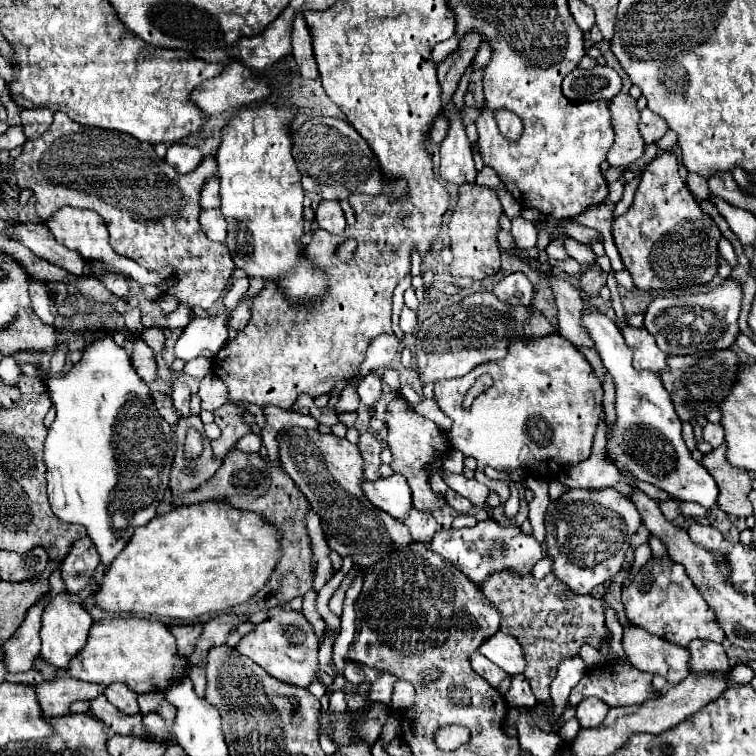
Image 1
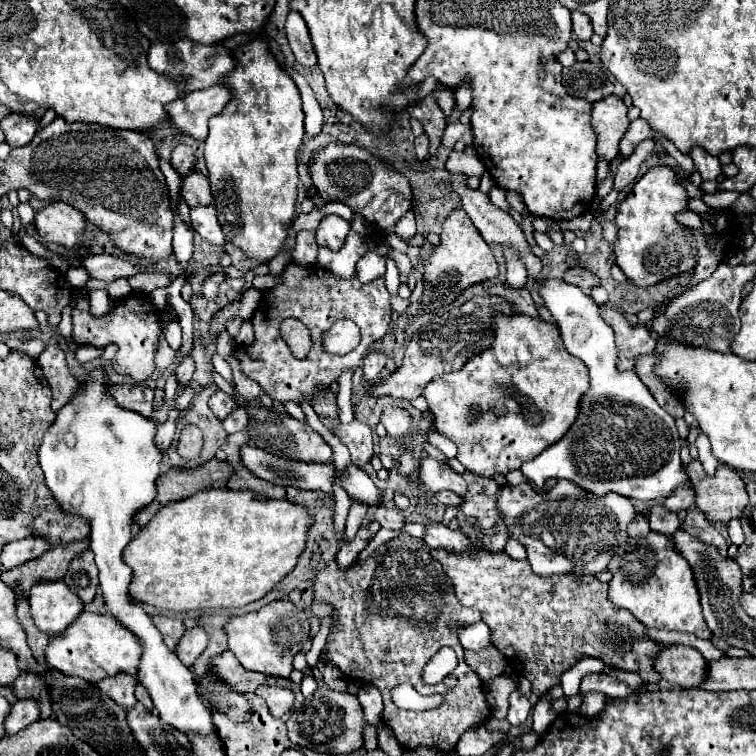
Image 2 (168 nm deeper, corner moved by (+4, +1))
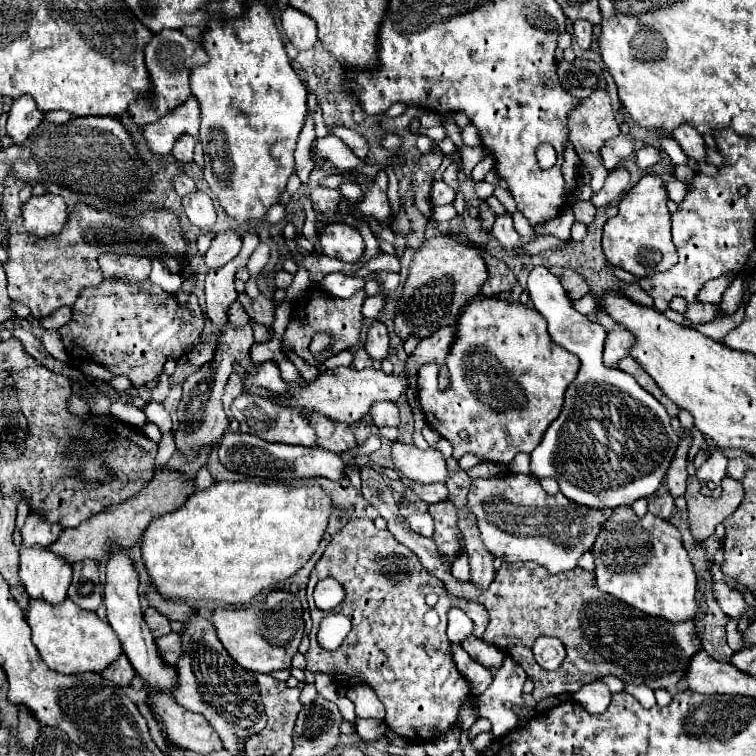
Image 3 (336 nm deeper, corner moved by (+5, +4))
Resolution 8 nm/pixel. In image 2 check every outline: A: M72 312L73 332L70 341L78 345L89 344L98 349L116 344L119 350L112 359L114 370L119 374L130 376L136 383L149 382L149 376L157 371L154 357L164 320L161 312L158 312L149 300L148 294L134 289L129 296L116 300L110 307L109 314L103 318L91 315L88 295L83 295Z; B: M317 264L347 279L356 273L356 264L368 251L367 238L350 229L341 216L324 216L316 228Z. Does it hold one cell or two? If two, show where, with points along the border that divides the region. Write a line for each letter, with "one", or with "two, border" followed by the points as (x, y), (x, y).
A: one
B: two, border (350, 229), (341, 246), (337, 249), (323, 245), (320, 247)

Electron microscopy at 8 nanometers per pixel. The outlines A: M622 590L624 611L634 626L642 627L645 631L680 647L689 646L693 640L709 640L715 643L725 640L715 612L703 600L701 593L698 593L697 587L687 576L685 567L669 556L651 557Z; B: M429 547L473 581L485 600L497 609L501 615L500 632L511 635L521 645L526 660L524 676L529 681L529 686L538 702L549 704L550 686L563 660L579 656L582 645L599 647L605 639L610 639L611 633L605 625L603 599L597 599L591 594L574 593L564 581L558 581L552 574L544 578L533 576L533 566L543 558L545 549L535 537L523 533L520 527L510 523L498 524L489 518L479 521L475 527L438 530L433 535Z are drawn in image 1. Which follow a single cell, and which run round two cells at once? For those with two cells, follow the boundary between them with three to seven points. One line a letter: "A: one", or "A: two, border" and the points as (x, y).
A: one
B: two, border (531, 572), (522, 573), (502, 568), (493, 572), (478, 586)

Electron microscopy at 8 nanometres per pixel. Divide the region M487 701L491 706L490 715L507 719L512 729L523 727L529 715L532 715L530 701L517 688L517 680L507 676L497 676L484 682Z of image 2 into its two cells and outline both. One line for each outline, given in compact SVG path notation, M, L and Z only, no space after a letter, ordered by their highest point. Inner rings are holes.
M500 674L497 678L484 682L484 688L486 691L485 698L491 706L490 715L499 720L506 719L507 712L509 712L508 698L511 692L517 689L517 680Z
M518 688L511 692L508 699L509 712L506 719L512 729L523 727L529 715L532 715L532 704L526 696L523 696L523 693L519 692Z

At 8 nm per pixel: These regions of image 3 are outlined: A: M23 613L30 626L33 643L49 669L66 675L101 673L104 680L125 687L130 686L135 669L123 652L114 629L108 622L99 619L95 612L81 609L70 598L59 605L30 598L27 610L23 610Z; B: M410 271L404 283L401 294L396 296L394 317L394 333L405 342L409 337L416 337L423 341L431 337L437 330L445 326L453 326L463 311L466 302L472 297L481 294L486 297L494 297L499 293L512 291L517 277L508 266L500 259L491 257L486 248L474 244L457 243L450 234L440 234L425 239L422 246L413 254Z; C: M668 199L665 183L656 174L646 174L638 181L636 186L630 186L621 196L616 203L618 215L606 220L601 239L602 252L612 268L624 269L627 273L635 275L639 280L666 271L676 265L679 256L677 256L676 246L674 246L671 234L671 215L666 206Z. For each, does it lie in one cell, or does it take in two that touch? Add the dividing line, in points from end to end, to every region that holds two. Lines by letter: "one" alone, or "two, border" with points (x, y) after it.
A: two, border (123, 652), (111, 662), (100, 672)
B: two, border (477, 246), (487, 271), (487, 277), (481, 285), (479, 293)
C: one

